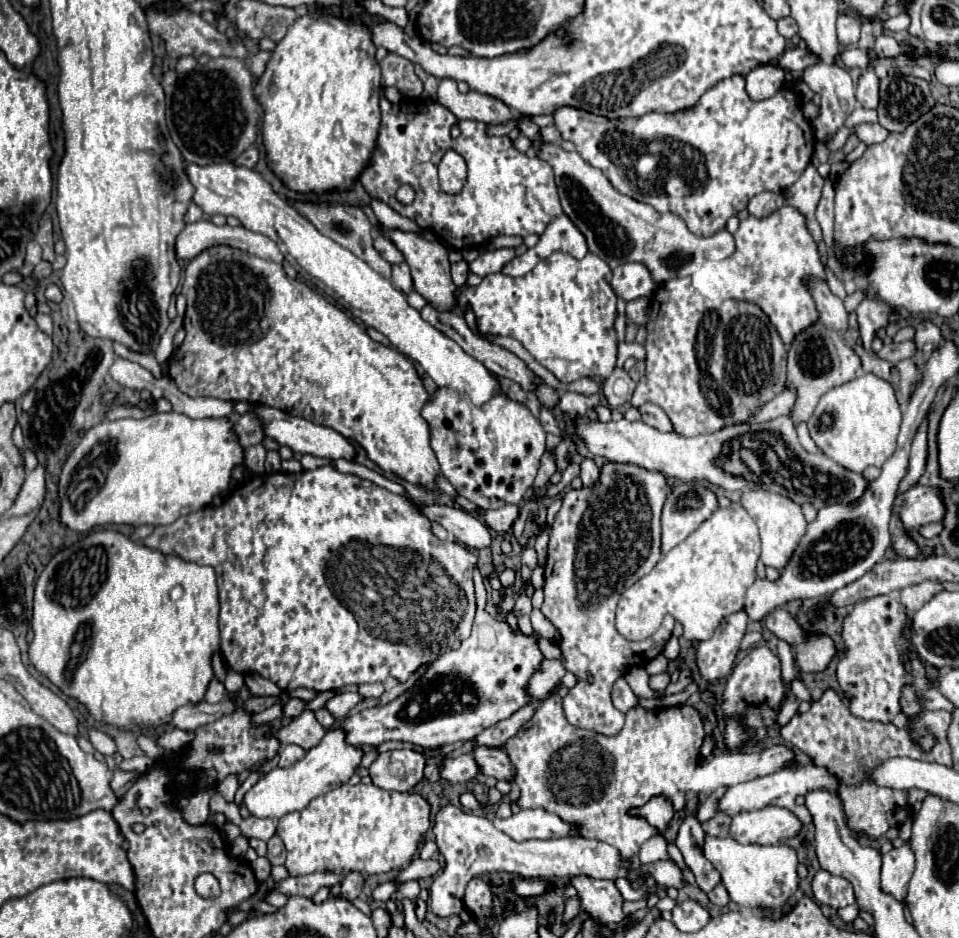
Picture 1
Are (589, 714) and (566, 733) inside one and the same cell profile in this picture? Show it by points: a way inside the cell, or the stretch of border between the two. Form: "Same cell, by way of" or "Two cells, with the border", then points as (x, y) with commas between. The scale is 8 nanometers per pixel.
Two cells, with the border (563, 694), (563, 711), (566, 720), (576, 726), (576, 728), (591, 730), (604, 736), (615, 736), (625, 725), (626, 714)

